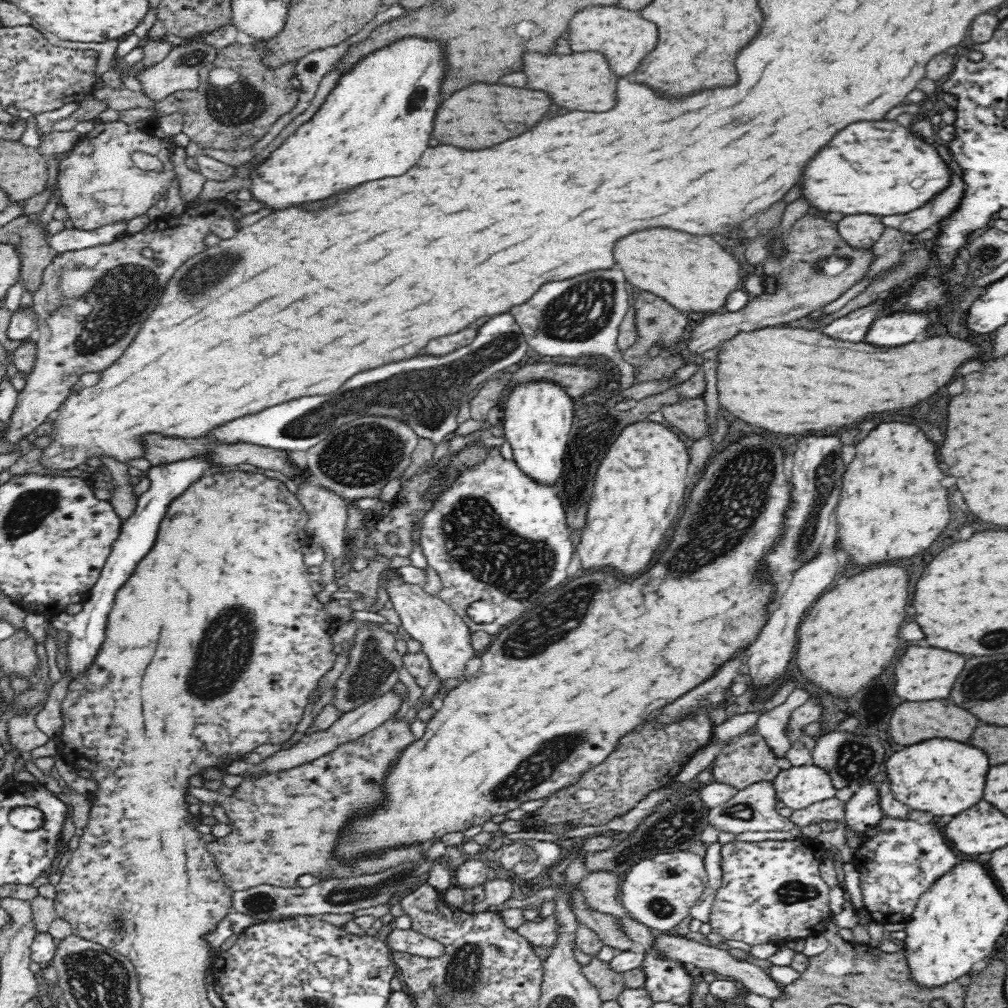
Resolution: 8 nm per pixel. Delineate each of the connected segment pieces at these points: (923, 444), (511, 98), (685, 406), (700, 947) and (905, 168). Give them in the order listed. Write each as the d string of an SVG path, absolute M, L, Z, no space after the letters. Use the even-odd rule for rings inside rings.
M904 422L878 424L856 444L856 456L844 476L842 498L835 507L840 546L850 546L856 564L896 560L928 548L950 522L948 492L940 484L942 474L936 444L920 426Z
M474 84L466 90L456 92L452 98L444 100L436 116L434 134L442 144L452 144L460 148L490 148L514 136L520 136L534 128L540 120L548 116L552 108L552 98L546 92L498 86L498 84ZM488 88L492 88L488 92ZM490 114L490 116L484 116Z
M703 398L686 400L680 403L666 406L661 409L664 413L668 426L673 426L682 430L694 440L700 440L706 429L706 405Z
M656 933L656 947L659 952L664 952L670 955L670 958L682 961L683 964L694 964L698 968L703 968L705 972L711 971L718 977L729 978L741 986L746 993L757 994L776 1003L784 997L782 993L783 986L777 983L768 973L767 970L760 966L754 965L744 959L737 959L729 951L718 950L718 948L712 947L710 944L705 945L698 942L691 942L684 937L677 936L674 933Z
M858 122L844 128L834 140L818 152L818 156L806 168L806 198L822 212L842 212L842 214L876 214L892 216L906 214L920 206L932 202L940 192L944 192L952 182L952 170L948 162L936 152L934 146L916 138L909 127L897 122Z

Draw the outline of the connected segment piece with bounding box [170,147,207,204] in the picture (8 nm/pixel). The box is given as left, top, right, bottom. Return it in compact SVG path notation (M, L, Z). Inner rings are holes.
M174 147L170 155L173 160L174 172L176 173L175 180L178 183L177 189L180 200L189 204L198 199L198 195L202 192L207 179L201 172L196 173L188 168L188 164L186 164L187 156L182 147Z

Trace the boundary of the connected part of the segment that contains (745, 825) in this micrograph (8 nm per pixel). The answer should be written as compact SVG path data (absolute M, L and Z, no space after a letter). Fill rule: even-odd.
M761 780L753 782L750 786L740 789L734 798L728 802L711 808L708 812L708 821L716 828L726 832L768 832L768 830L794 830L795 822L789 817L783 817L776 813L776 787L773 780Z

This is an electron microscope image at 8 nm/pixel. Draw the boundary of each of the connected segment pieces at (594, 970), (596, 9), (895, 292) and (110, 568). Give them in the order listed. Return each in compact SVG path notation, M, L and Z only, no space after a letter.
M598 953L589 957L589 963L581 965L582 974L598 989L603 1002L617 1000L626 988L623 973L610 967L610 961L601 960Z
M590 6L578 12L574 20L570 22L570 44L574 52L586 52L586 50L598 50L606 54L610 66L618 74L632 74L642 58L652 52L658 40L656 24L646 22L636 12L622 10L618 6Z
M906 284L899 286L882 295L878 300L846 314L844 317L835 319L830 326L824 328L824 332L838 338L838 340L850 340L850 342L862 340L866 336L866 332L870 330L870 326L874 324L874 320L887 314L888 306L894 300L910 294L910 287L911 285Z
M192 458L192 460L180 460L166 466L153 466L148 474L143 474L150 479L150 490L139 496L135 514L122 522L120 534L112 543L101 576L90 590L88 599L82 602L82 610L75 615L67 615L64 612L47 616L48 624L70 633L67 668L72 676L85 671L85 668L94 662L94 656L100 650L99 644L102 644L104 638L107 616L112 608L115 592L120 590L120 586L124 586L140 560L154 548L160 524L166 517L170 502L178 498L199 476L207 475L211 467L212 464L209 464L205 458Z

